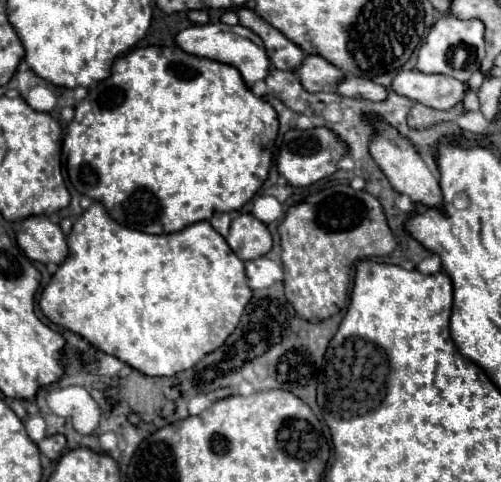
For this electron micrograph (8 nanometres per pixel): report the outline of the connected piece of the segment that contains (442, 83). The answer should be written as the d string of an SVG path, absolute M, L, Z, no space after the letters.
M401 70L393 82L393 92L431 108L447 110L463 100L465 84L443 74L421 74L419 70Z

